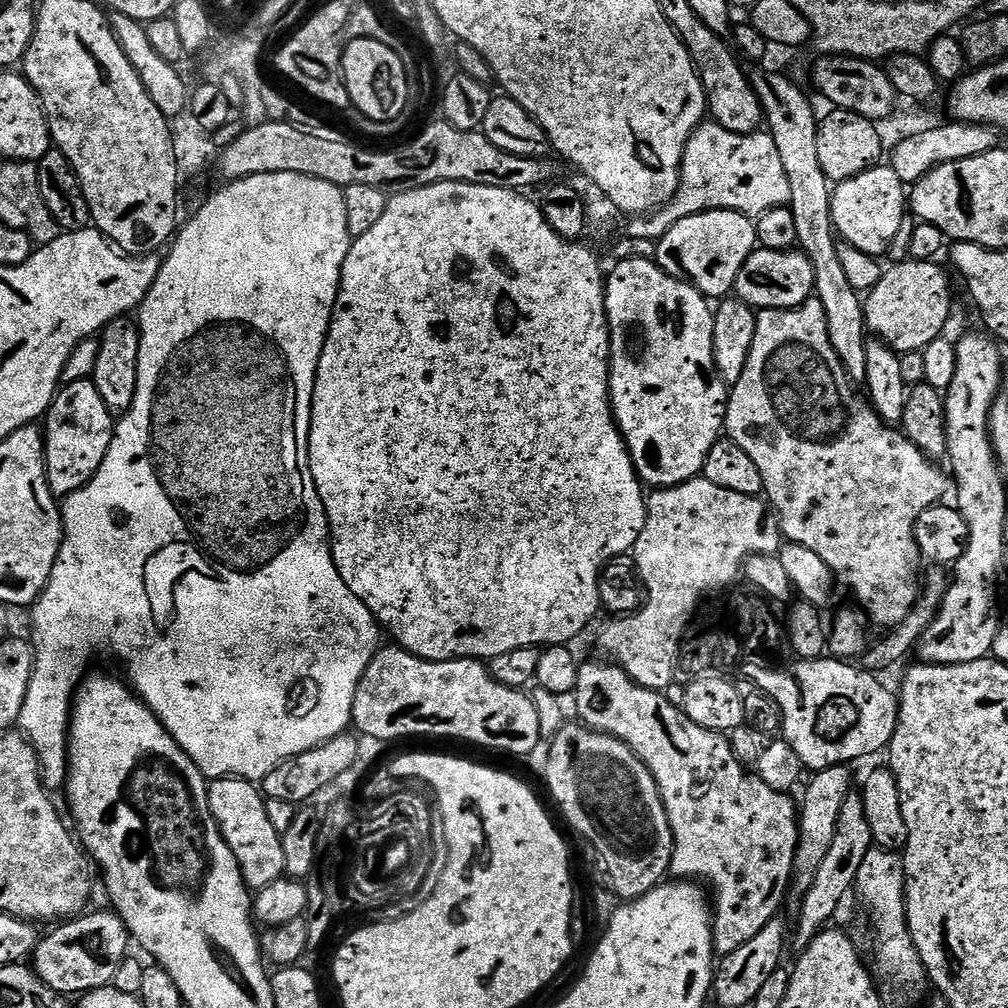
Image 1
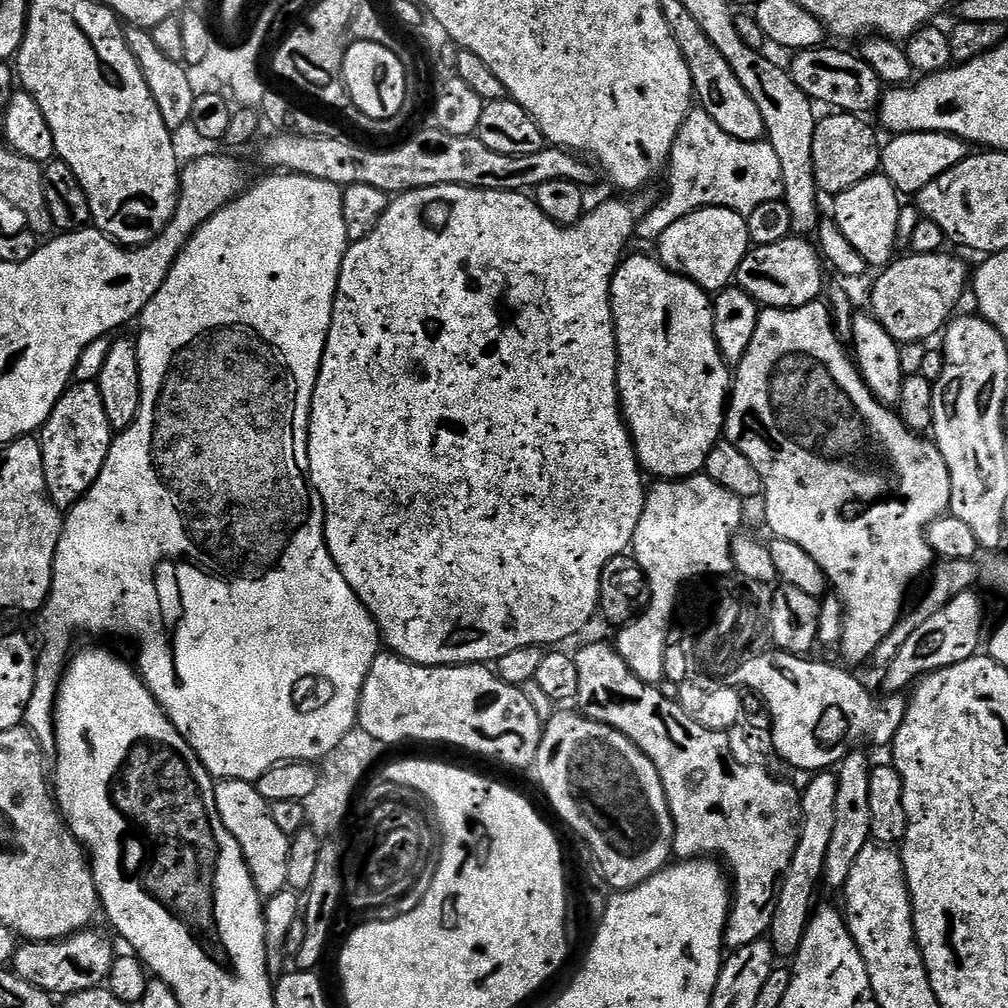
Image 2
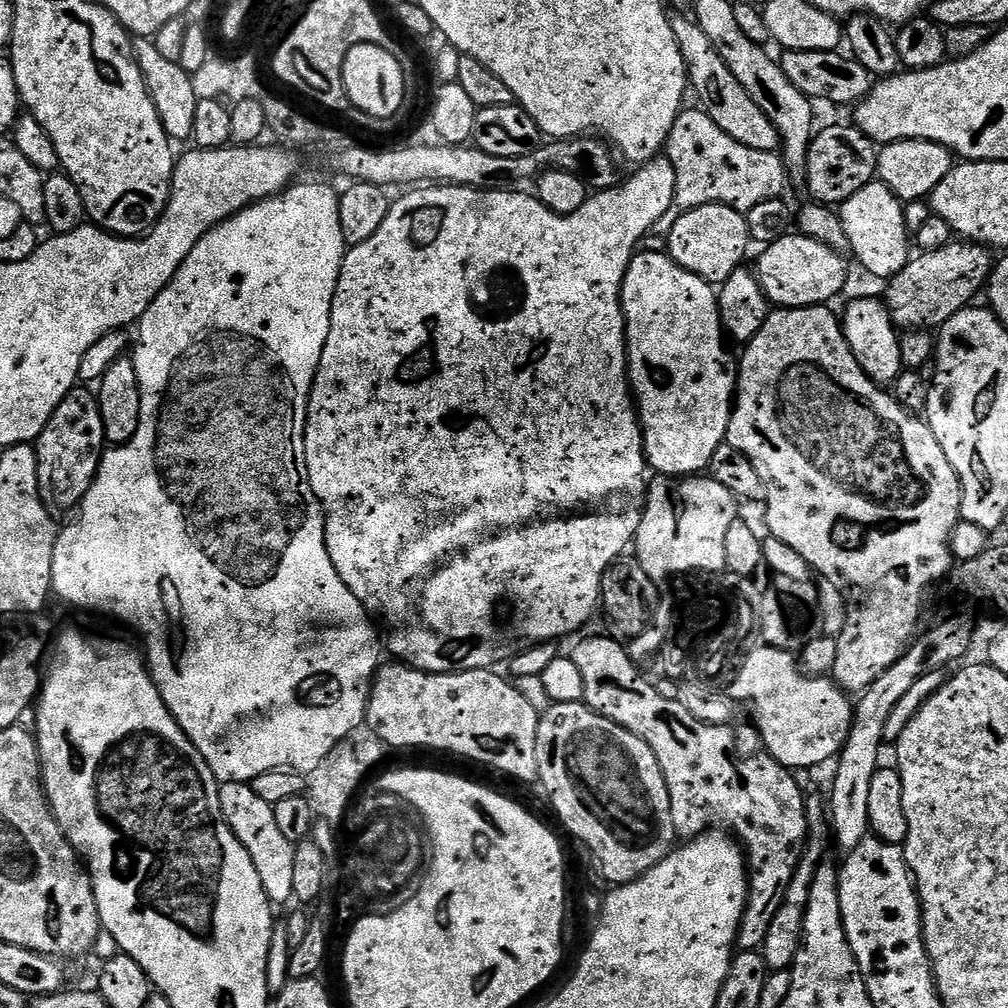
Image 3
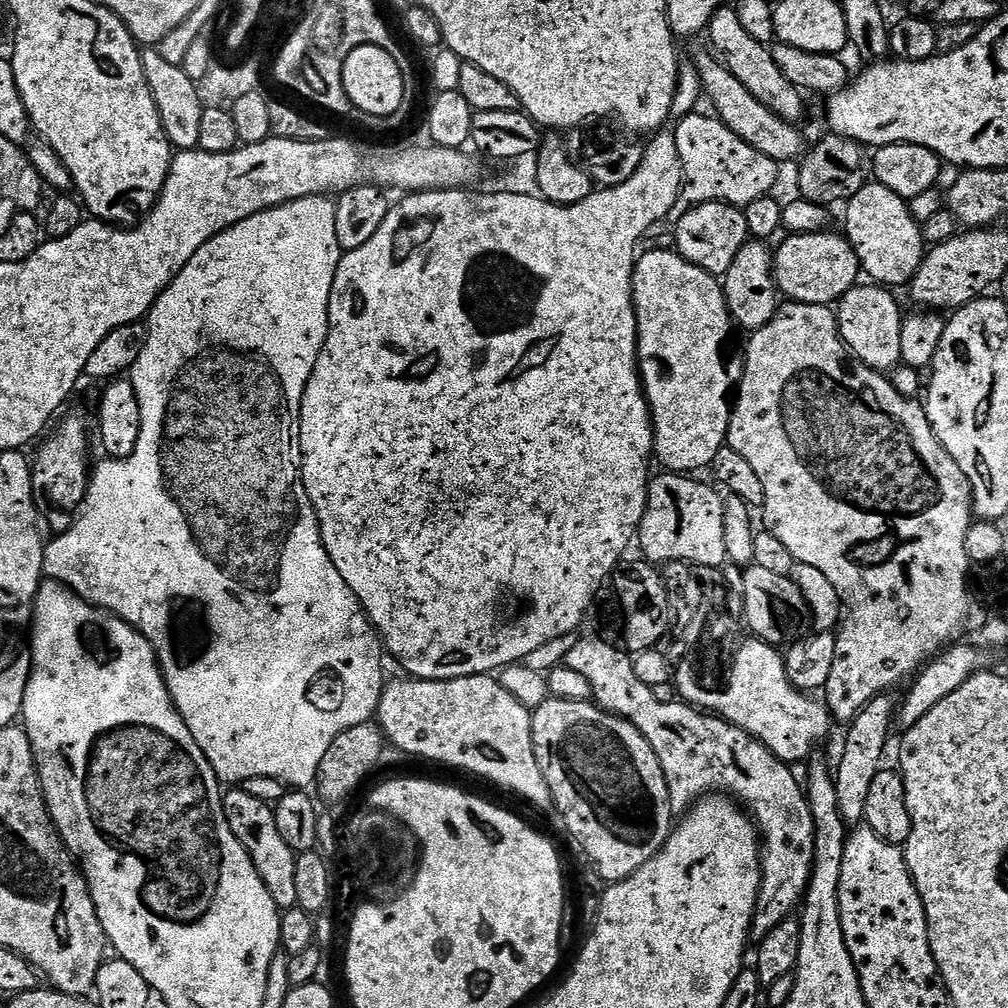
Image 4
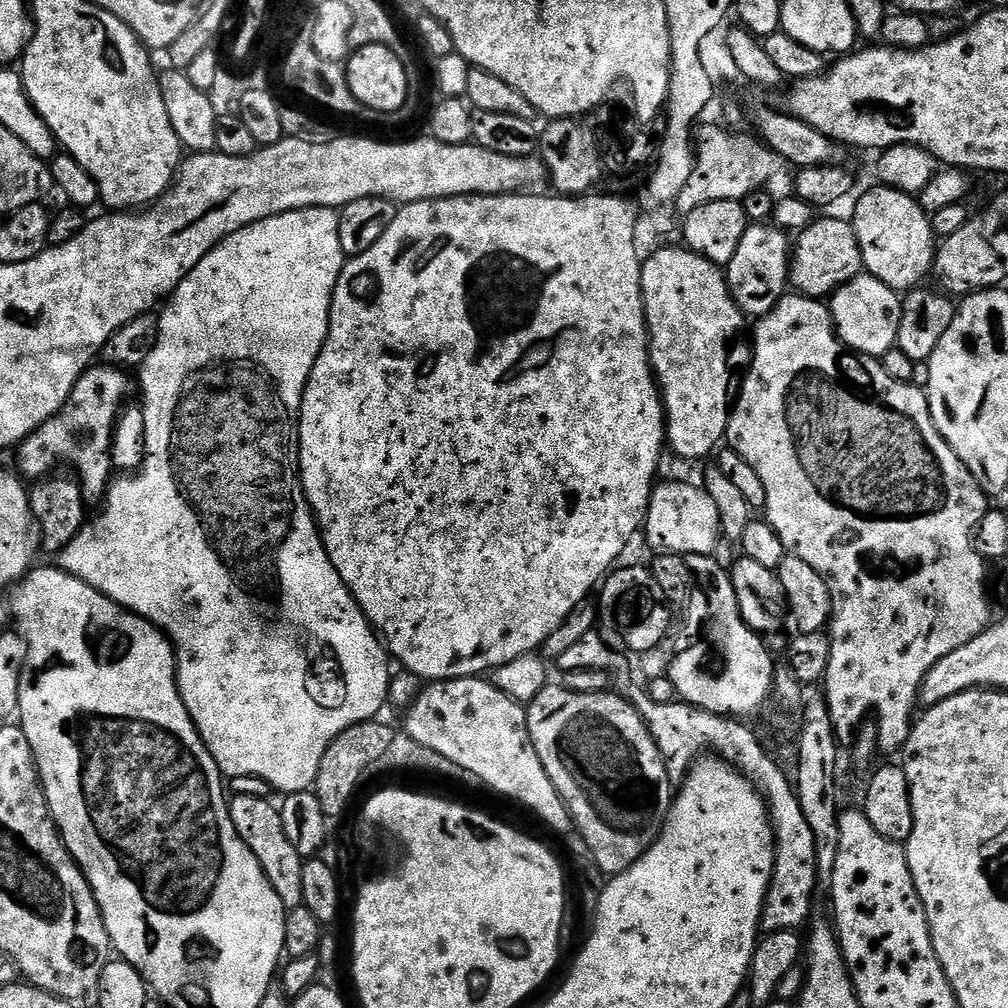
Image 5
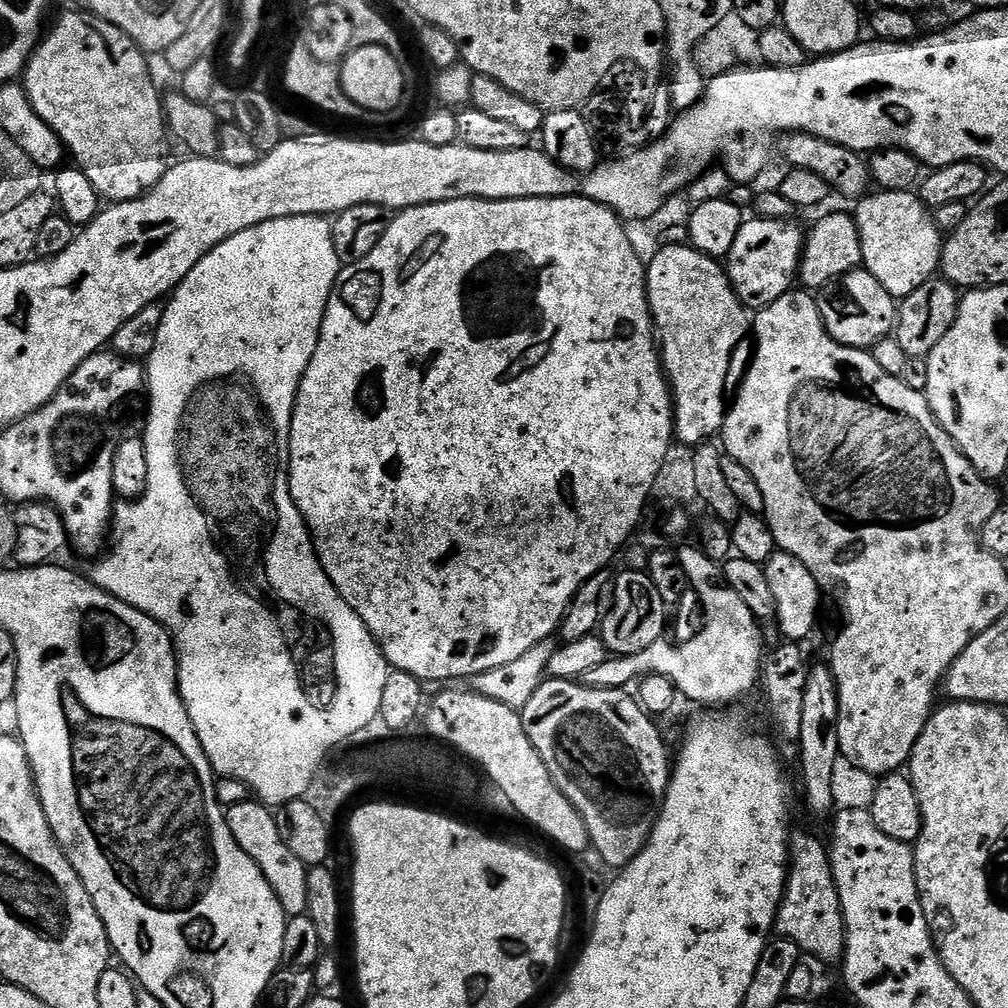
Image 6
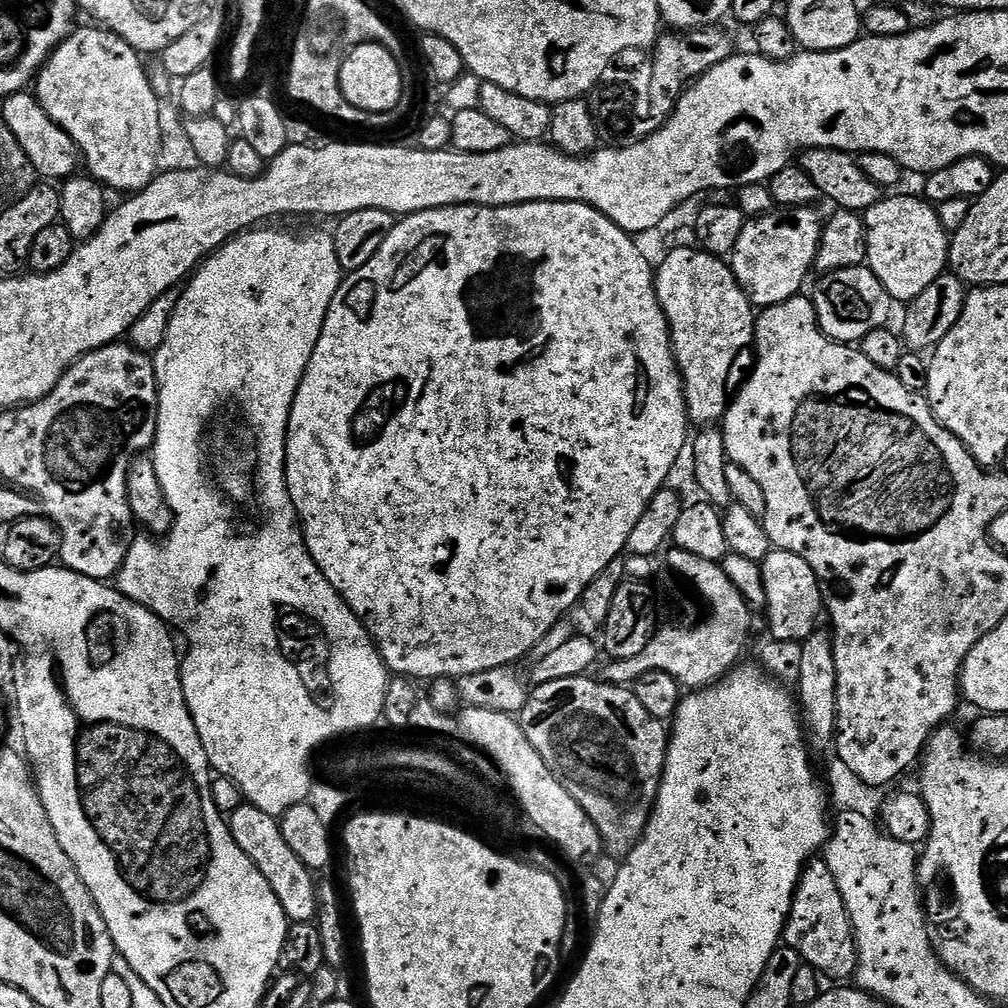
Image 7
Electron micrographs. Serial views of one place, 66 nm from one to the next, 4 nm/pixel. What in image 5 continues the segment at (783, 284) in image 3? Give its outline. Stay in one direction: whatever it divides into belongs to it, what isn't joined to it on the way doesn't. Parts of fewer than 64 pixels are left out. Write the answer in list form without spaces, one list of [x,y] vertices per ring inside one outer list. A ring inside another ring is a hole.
[[[813,219],[812,223],[795,237],[794,247],[790,252],[790,284],[801,296],[831,297],[843,284],[861,275],[863,268],[864,259],[858,246],[856,231],[847,219]]]

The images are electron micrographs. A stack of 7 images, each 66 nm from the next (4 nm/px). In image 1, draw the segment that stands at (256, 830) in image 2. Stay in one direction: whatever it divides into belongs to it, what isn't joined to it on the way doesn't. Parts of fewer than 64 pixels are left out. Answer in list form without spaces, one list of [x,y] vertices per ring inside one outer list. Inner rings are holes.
[[[213,780],[208,786],[208,801],[222,838],[226,838],[226,846],[230,846],[234,858],[238,858],[242,878],[249,889],[259,890],[270,886],[270,882],[278,882],[285,875],[286,854],[282,854],[282,836],[274,830],[266,814],[261,789],[250,780]]]

